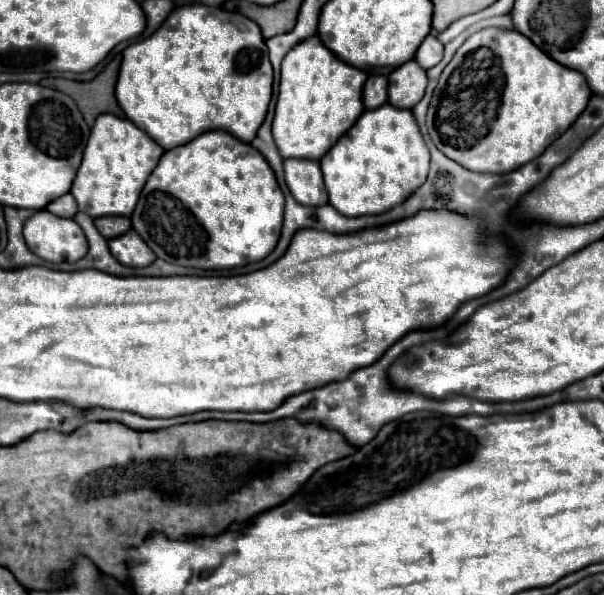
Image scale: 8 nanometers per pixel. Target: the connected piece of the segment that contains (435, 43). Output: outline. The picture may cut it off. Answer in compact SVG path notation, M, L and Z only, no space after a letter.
M427 35L425 41L421 43L421 47L417 49L415 61L417 61L423 69L431 69L431 67L435 67L441 59L443 59L443 43L437 39L437 35Z

